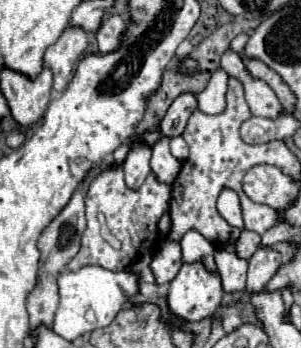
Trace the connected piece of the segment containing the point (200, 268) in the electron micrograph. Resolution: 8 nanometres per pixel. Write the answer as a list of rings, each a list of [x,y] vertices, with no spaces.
[[[203,262],[183,264],[169,286],[169,310],[185,320],[203,320],[211,316],[223,300],[219,272],[211,272]]]

